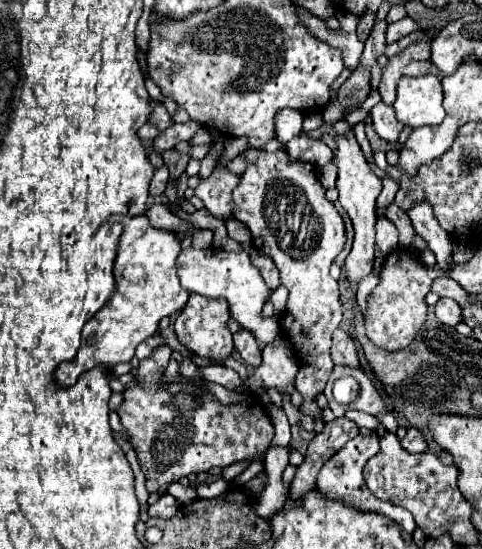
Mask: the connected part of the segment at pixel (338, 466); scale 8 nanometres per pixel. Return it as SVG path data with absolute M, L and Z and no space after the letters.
M373 431L371 435L357 435L355 439L347 441L345 447L341 451L337 451L325 465L323 469L319 471L317 475L317 491L323 493L327 499L335 499L335 501L341 501L353 509L359 509L359 511L373 511L373 513L381 513L389 519L393 519L397 525L401 525L407 533L413 533L413 529L417 527L415 525L415 519L409 511L405 511L401 505L393 505L393 503L387 503L387 501L381 501L377 499L365 485L365 479L363 479L363 465L373 457L377 455L379 451L379 435L377 431Z

